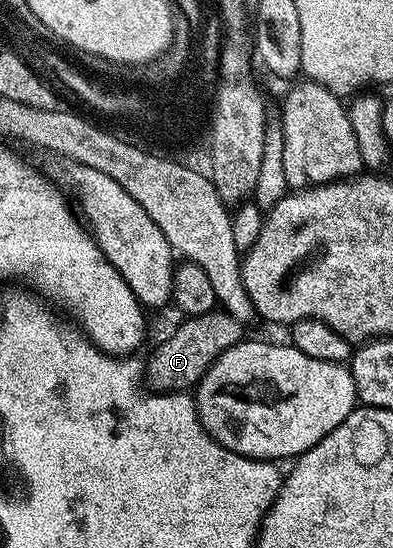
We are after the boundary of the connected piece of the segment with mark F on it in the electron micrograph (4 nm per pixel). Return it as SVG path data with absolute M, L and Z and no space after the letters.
M215 311L186 317L174 329L171 337L166 337L154 349L150 361L145 362L144 377L149 388L155 393L176 393L190 391L201 381L214 360L233 345L243 344L243 322L237 321L224 311Z

